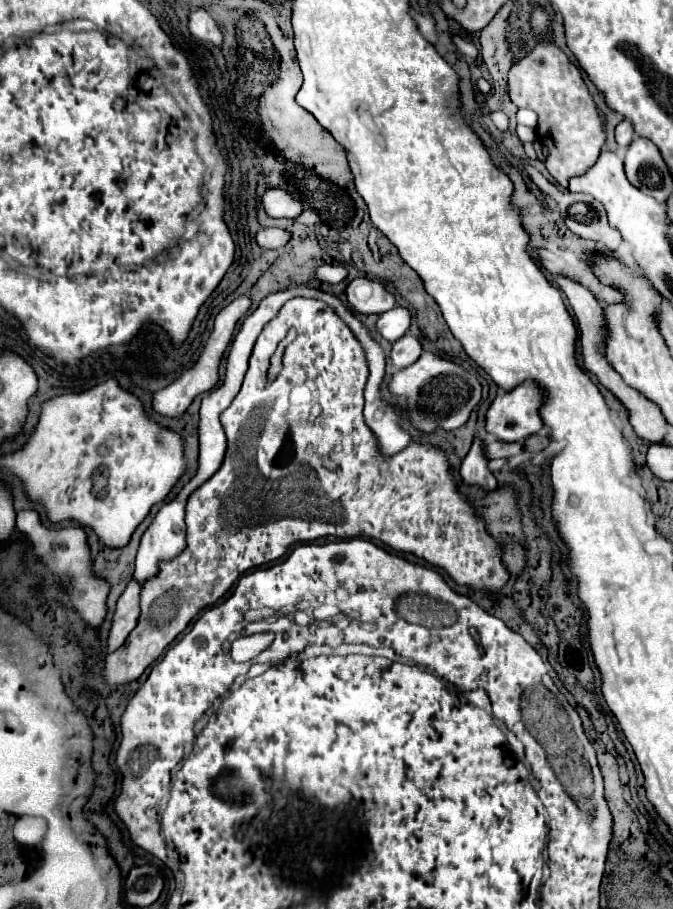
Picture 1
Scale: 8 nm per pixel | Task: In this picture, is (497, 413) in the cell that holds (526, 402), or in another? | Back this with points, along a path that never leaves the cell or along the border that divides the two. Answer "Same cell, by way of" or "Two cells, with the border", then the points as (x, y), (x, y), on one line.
Same cell, by way of (520, 407), (502, 405)

